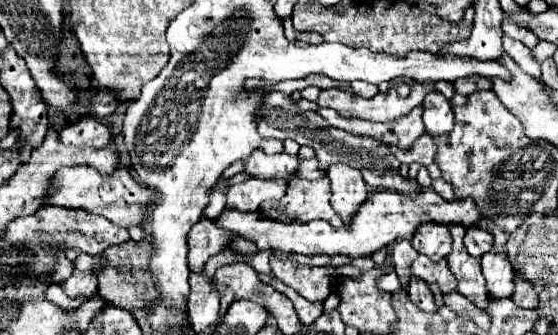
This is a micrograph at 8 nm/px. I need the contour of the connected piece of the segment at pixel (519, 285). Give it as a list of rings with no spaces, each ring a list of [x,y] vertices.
[[[514,278],[514,284],[516,284],[516,290],[512,294],[514,304],[520,308],[534,308],[538,302],[538,294],[536,294],[534,286],[526,280],[520,280],[520,278]]]

